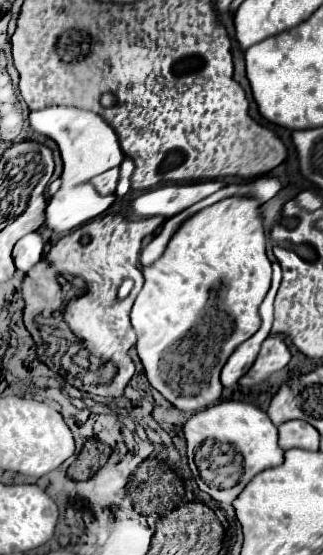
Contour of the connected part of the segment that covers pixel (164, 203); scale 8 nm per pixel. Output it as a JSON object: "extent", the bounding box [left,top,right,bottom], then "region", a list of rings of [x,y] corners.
{"extent":[127,181,225,219],"region":[[[221,181],[166,183],[131,199],[127,209],[129,209],[129,213],[141,215],[143,218],[161,216],[167,219],[167,217],[187,209],[189,205],[201,201],[203,197],[215,193],[221,187],[225,187],[225,183],[221,183]]]}

